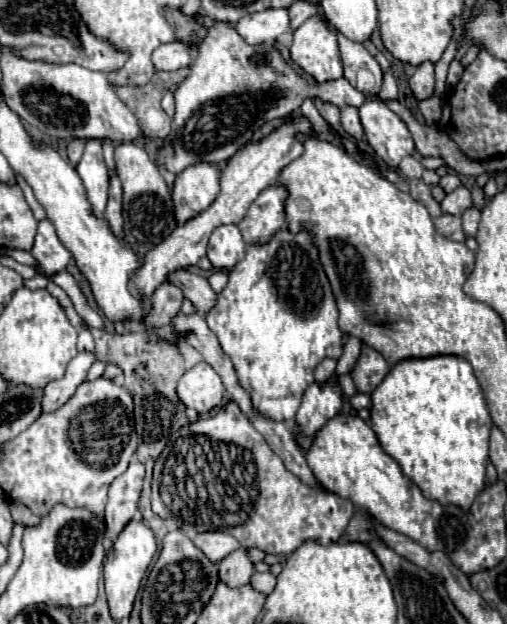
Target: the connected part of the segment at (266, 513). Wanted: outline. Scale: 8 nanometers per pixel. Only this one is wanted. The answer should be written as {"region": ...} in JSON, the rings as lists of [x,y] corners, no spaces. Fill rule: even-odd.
{"region":[[[227,402],[211,418],[201,418],[173,432],[169,436],[165,450],[159,454],[157,460],[159,462],[155,464],[155,472],[152,474],[151,508],[161,518],[177,520],[183,532],[225,532],[237,538],[245,548],[255,546],[265,554],[291,554],[307,540],[317,540],[321,544],[339,542],[351,516],[355,514],[353,502],[319,488],[309,488],[297,476],[293,476],[283,466],[283,460],[269,448],[265,438],[253,428],[253,424],[247,420],[247,416],[239,410],[235,402]],[[187,452],[193,452],[195,456],[195,464],[189,468],[201,468],[205,480],[205,504],[203,504],[203,482],[197,484],[197,490],[189,490],[181,482],[181,468],[187,468],[185,464]]]}

